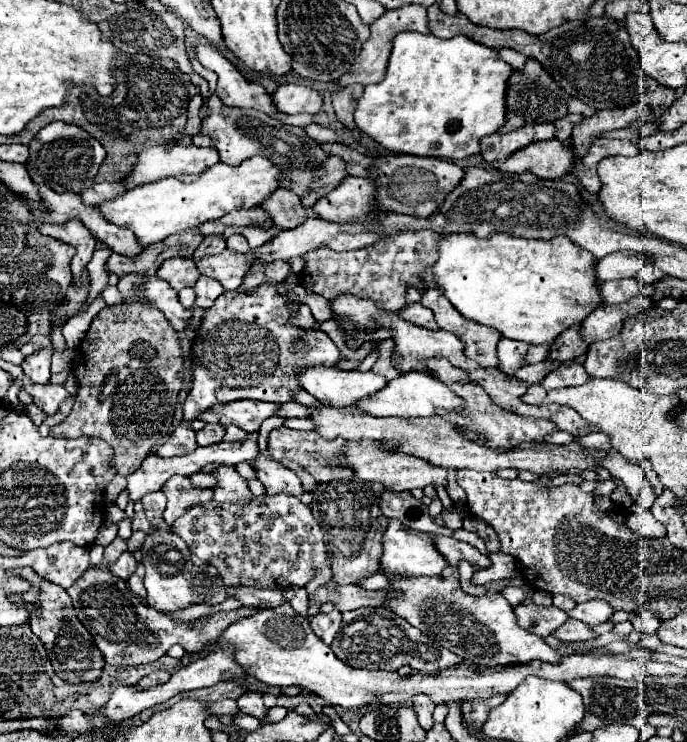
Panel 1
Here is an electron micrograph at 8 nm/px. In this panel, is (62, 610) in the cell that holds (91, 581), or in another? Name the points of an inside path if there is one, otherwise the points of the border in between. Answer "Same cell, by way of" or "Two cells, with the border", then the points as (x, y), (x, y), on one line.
Two cells, with the border (67, 590), (69, 597), (72, 599), (77, 619), (81, 621), (87, 628), (87, 631), (93, 636), (106, 664)

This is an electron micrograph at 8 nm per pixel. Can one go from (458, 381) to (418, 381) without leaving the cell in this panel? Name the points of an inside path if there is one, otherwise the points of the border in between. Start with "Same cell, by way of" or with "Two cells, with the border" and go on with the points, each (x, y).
Two cells, with the border (428, 372), (437, 379), (440, 379), (445, 385), (448, 385), (453, 390), (453, 393), (464, 401), (462, 413), (457, 413), (453, 410), (440, 411)

